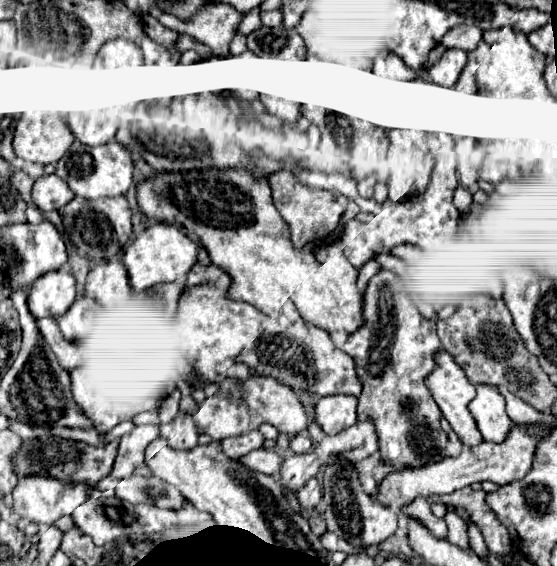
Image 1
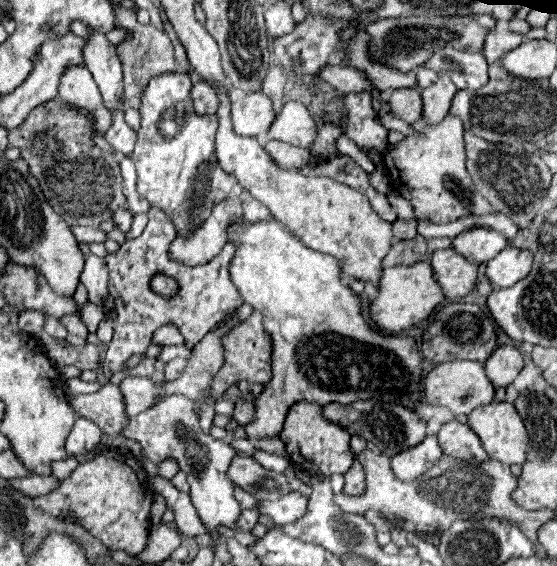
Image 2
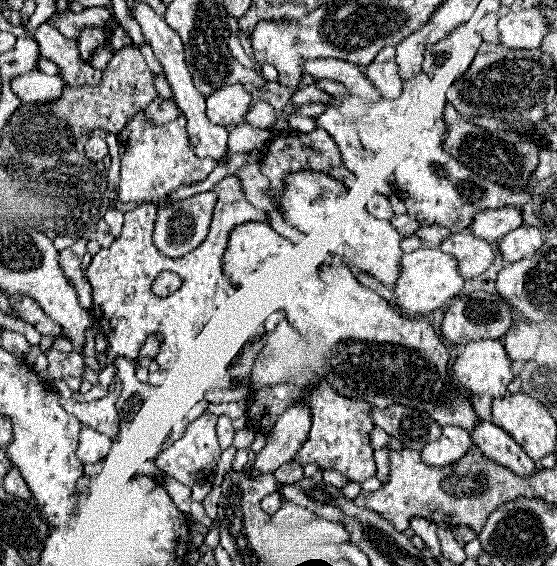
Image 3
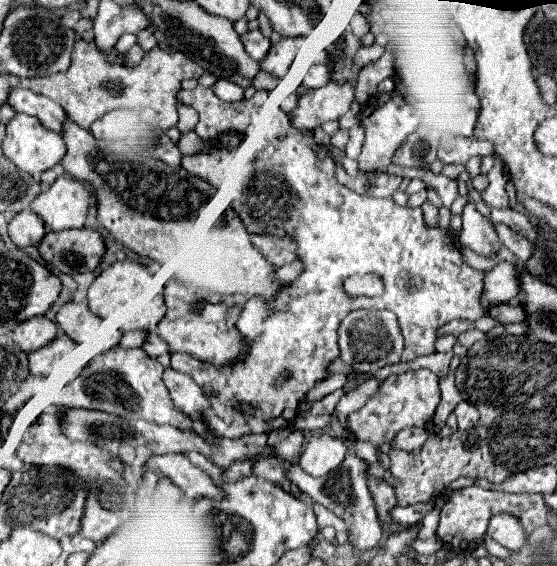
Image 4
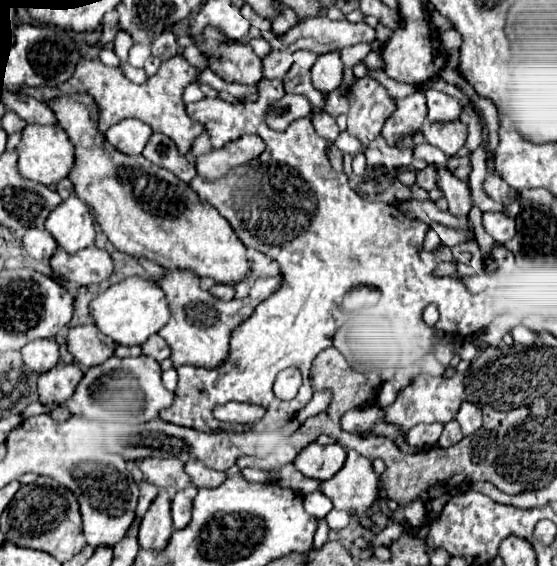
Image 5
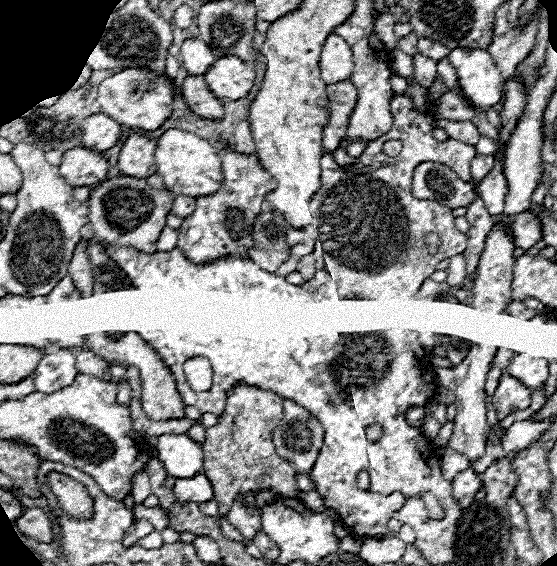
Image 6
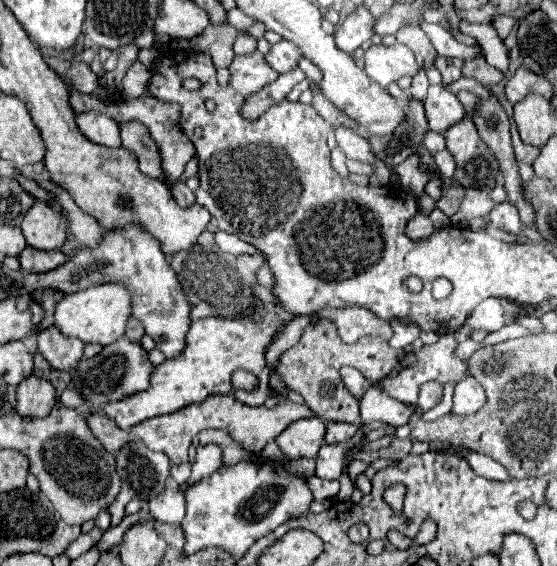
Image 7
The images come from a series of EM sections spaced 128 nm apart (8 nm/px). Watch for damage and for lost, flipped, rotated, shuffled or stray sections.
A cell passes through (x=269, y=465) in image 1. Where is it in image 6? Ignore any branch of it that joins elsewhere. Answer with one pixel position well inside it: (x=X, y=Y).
(x=80, y=274)

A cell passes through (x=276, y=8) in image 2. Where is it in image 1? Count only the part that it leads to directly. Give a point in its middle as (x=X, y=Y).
(x=310, y=497)

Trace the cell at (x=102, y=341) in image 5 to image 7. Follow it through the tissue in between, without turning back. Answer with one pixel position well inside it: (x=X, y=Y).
(x=64, y=353)

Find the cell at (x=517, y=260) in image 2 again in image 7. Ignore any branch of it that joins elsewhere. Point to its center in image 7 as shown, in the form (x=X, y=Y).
(x=11, y=362)

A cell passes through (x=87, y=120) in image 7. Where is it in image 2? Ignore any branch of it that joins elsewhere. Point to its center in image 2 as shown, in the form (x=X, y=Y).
(x=408, y=464)

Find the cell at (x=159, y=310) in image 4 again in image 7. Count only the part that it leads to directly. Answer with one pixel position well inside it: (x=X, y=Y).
(x=98, y=315)

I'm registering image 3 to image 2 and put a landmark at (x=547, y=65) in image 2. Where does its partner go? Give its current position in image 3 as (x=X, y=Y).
(x=526, y=41)

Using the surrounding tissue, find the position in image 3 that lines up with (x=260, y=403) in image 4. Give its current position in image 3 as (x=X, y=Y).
(x=293, y=159)

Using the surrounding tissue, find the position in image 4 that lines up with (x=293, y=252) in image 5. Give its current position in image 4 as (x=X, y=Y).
(x=289, y=247)

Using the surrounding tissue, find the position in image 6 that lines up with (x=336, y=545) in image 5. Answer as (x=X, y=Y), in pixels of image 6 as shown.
(x=116, y=520)

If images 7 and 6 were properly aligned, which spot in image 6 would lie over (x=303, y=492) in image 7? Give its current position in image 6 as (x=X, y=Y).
(x=135, y=481)

